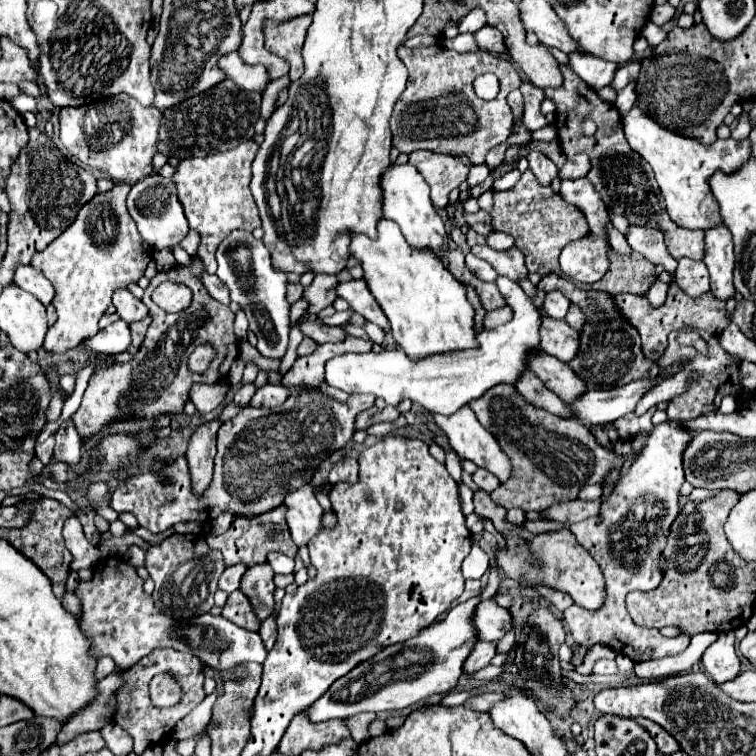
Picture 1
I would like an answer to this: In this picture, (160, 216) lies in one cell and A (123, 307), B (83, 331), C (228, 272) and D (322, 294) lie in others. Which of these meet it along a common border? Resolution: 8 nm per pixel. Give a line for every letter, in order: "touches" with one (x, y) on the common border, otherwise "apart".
A: apart
B: touches (140, 234)
C: apart
D: apart

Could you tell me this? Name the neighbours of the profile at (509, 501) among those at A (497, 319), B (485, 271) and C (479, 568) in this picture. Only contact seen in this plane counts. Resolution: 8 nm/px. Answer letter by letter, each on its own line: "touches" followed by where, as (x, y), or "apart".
A: apart
B: apart
C: apart

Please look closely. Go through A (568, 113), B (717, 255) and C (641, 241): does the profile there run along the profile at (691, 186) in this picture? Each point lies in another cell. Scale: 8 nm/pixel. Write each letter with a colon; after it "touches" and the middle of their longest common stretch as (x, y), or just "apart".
A: touches (654, 178)
B: touches (713, 226)
C: apart

